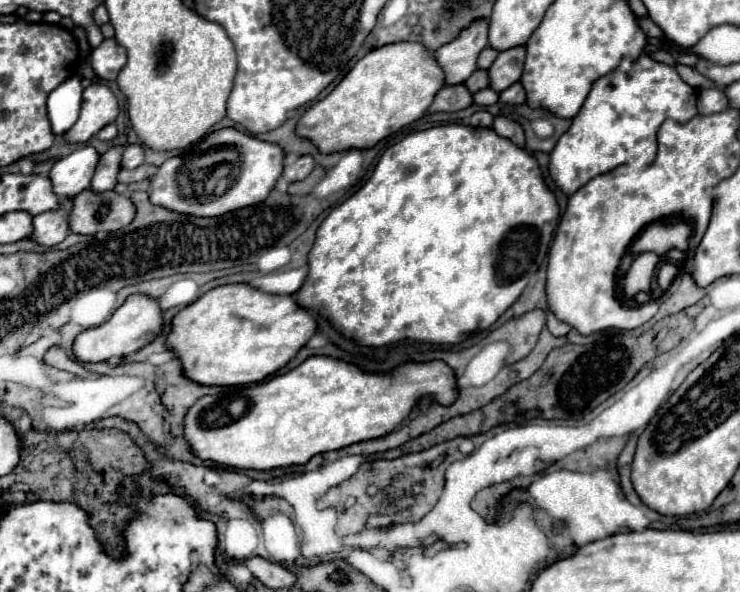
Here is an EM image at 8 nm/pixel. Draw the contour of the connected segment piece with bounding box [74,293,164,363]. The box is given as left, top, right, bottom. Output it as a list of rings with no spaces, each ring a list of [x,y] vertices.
[[[142,293],[128,295],[126,301],[112,313],[112,317],[92,329],[82,331],[74,341],[74,355],[82,363],[96,363],[96,361],[108,361],[112,357],[126,357],[130,353],[136,353],[138,349],[152,343],[164,327],[162,307],[158,299]]]

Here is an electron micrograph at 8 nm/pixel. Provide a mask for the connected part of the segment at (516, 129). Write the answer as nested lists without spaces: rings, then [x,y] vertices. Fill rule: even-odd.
[[[494,117],[494,123],[492,123],[492,129],[504,137],[508,137],[512,143],[516,143],[518,147],[524,147],[524,129],[508,119],[508,117]]]

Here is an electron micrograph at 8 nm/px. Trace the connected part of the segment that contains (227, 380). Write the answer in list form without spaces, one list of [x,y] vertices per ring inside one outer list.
[[[228,283],[210,289],[174,317],[168,345],[180,357],[184,373],[188,373],[192,381],[200,385],[248,385],[280,371],[310,341],[316,327],[318,323],[312,311],[300,307],[294,295],[272,295],[248,283]]]

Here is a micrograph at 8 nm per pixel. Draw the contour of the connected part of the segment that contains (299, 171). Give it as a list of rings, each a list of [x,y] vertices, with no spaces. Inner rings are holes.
[[[302,155],[298,157],[292,165],[284,167],[284,177],[292,183],[292,181],[302,181],[310,175],[310,171],[314,169],[314,159],[312,155]]]

